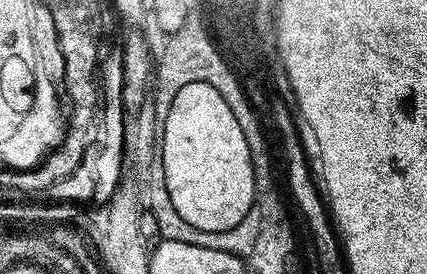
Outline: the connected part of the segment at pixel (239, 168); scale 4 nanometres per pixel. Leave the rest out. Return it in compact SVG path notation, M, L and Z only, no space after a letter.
M194 82L174 93L170 101L171 106L167 109L161 134L165 183L173 207L186 223L202 231L221 232L236 228L256 201L254 167L251 165L249 146L245 143L240 124L218 91L207 83Z

